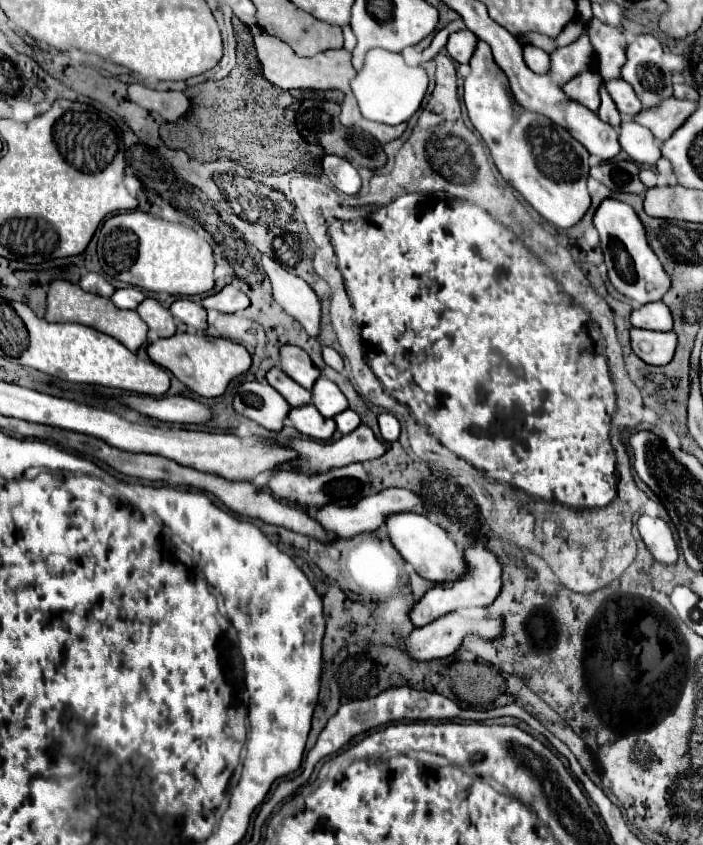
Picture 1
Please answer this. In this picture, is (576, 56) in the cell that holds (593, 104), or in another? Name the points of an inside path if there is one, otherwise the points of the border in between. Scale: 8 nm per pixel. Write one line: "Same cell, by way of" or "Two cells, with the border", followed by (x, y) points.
Two cells, with the border (562, 84), (567, 84), (568, 82), (571, 82), (571, 79), (574, 79), (575, 77), (577, 77), (577, 75), (582, 75), (585, 71), (596, 69)

